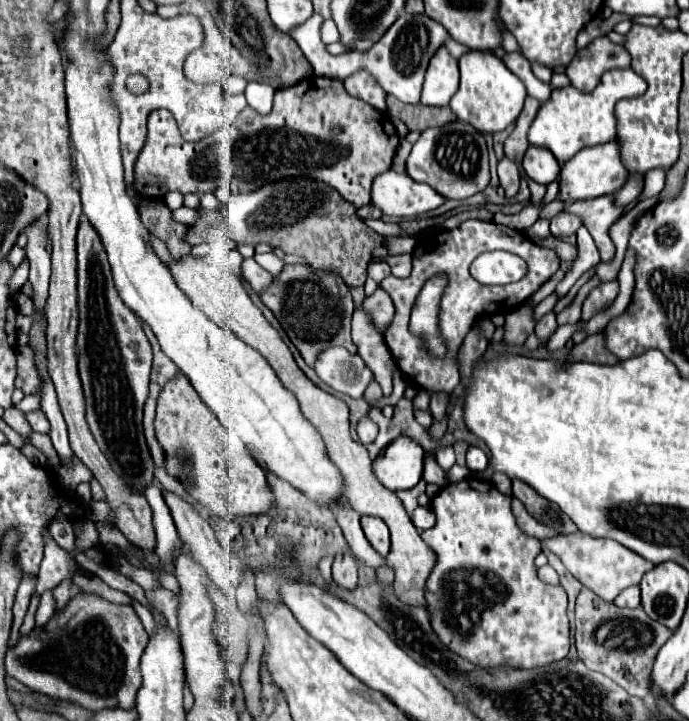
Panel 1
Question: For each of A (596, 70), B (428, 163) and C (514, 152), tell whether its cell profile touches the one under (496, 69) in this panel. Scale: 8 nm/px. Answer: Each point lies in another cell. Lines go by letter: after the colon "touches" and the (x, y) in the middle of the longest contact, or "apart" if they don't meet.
A: apart
B: touches (471, 125)
C: touches (521, 110)

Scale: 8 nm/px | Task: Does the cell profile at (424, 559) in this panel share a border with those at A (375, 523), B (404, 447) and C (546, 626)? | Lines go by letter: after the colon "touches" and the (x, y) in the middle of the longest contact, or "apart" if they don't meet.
A: touches (386, 526)
B: touches (378, 481)
C: touches (432, 567)

